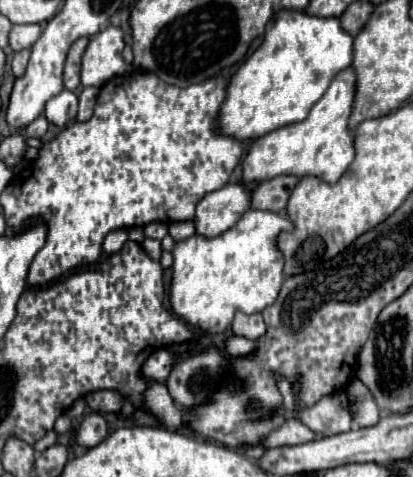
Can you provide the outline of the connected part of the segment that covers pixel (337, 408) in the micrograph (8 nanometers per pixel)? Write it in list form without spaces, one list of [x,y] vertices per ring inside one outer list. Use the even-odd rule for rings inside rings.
[[[276,376],[280,394],[284,398],[286,408],[302,420],[310,430],[314,430],[318,436],[332,436],[350,430],[350,412],[348,412],[348,398],[344,392],[336,392],[332,396],[322,398],[316,406],[306,408],[300,406],[292,394],[292,386],[286,382],[286,378]]]

